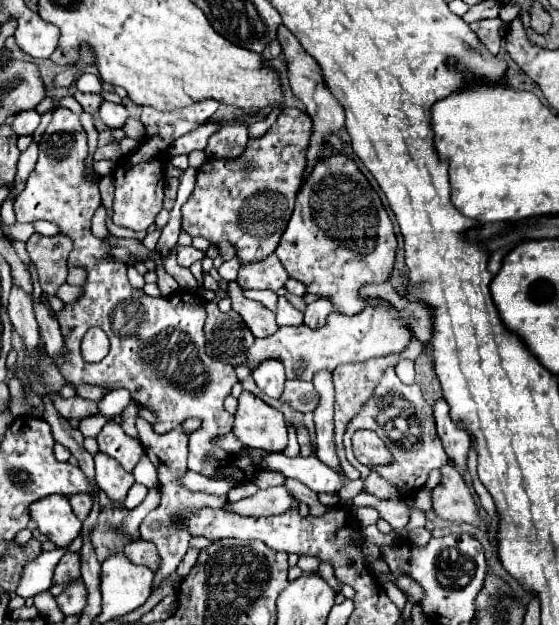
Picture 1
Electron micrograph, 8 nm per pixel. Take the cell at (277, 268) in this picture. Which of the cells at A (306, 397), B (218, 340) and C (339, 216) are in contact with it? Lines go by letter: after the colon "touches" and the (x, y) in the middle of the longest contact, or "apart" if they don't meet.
A: apart
B: apart
C: touches (281, 263)

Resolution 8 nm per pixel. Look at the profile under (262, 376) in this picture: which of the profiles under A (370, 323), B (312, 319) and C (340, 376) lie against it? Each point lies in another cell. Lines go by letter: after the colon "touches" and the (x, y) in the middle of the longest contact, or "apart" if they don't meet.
A: touches (274, 359)
B: apart
C: apart

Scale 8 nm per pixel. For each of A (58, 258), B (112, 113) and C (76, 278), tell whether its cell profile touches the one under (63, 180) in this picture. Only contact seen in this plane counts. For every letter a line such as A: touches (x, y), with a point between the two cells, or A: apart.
A: touches (72, 246)
B: apart
C: touches (84, 269)

